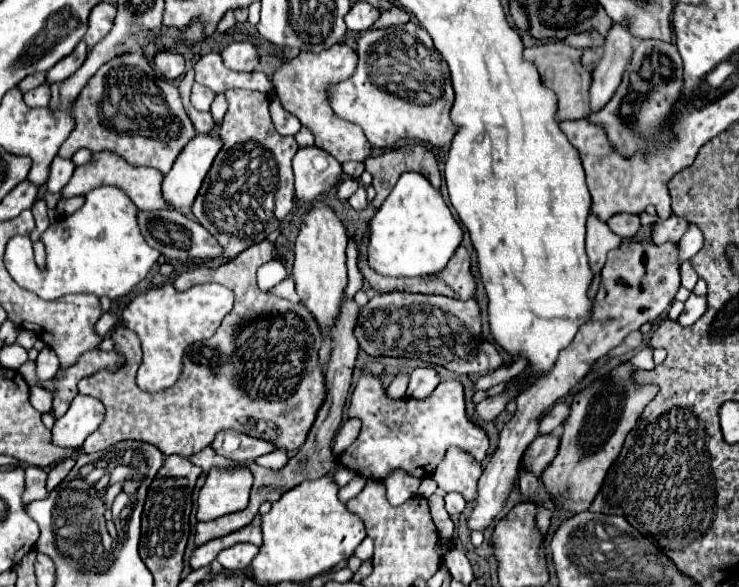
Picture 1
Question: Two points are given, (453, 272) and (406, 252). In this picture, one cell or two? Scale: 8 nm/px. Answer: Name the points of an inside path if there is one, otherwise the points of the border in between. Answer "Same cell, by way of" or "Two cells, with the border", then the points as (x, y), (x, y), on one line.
Two cells, with the border (395, 278), (421, 277), (443, 271), (448, 261), (456, 253), (457, 248), (461, 246)

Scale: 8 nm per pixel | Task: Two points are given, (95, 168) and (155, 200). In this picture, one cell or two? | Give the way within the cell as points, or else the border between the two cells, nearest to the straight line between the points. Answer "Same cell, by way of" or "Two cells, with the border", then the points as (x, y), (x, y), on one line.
Same cell, by way of (129, 174)

